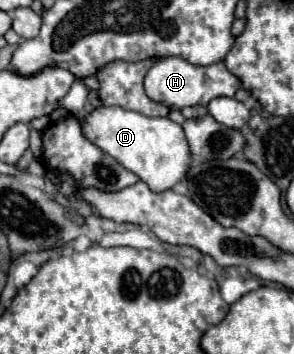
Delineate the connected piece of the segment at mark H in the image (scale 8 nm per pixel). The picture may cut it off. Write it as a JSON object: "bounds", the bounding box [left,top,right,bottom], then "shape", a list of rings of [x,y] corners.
{"bounds":[144,57,242,109],"shape":[[[164,57],[160,59],[146,75],[144,89],[146,95],[158,103],[164,103],[172,109],[184,109],[188,105],[208,105],[216,97],[234,97],[236,91],[242,87],[240,79],[232,75],[224,61],[212,63],[208,67],[192,65],[180,57]]]}

